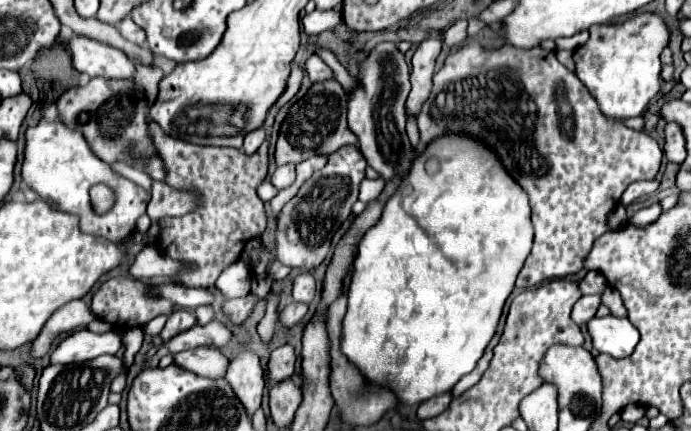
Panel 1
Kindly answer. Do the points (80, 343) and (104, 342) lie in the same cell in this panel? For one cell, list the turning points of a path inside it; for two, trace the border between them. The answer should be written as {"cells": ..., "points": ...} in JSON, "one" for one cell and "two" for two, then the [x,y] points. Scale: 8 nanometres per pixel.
{"cells":"one","points":[[92,340]]}

